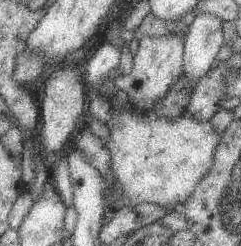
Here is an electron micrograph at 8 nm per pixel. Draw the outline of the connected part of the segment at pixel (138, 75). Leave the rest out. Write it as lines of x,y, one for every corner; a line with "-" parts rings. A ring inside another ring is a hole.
170,33
160,37
146,35
140,40
131,73
114,80
117,90
128,94
129,103
136,110
152,112
154,103
158,103
158,99
162,99
170,87
178,83
179,77
183,75
184,37

